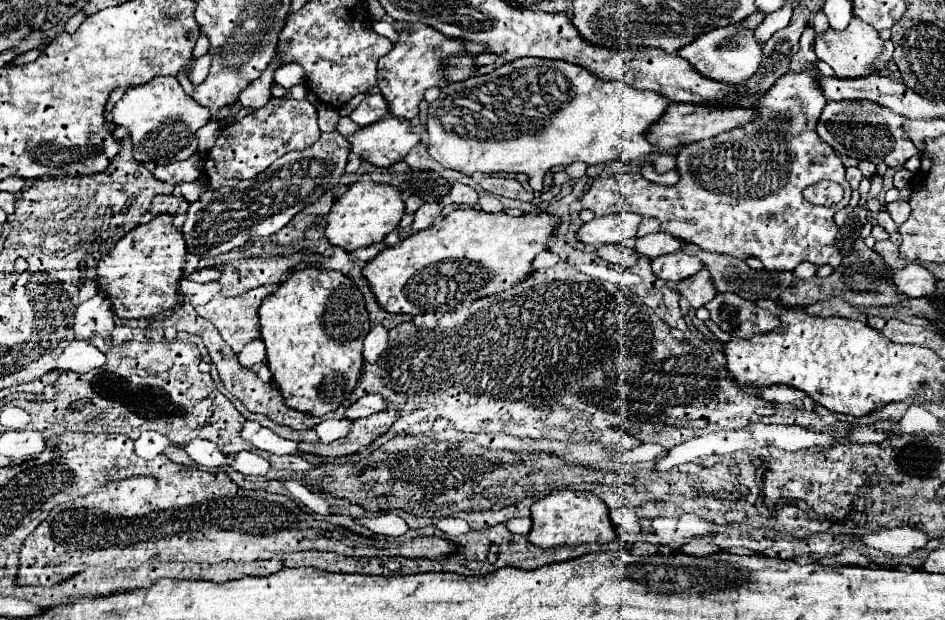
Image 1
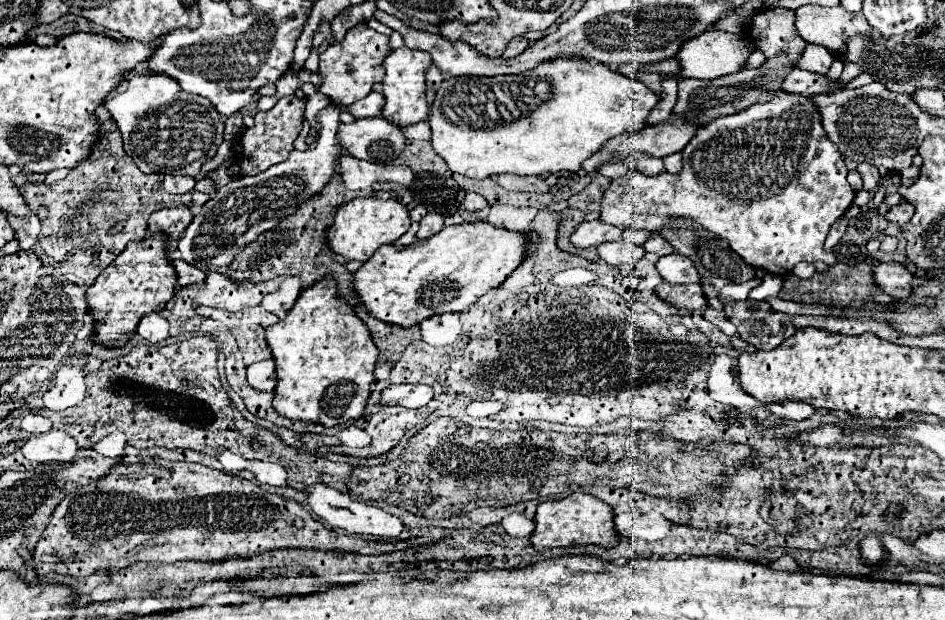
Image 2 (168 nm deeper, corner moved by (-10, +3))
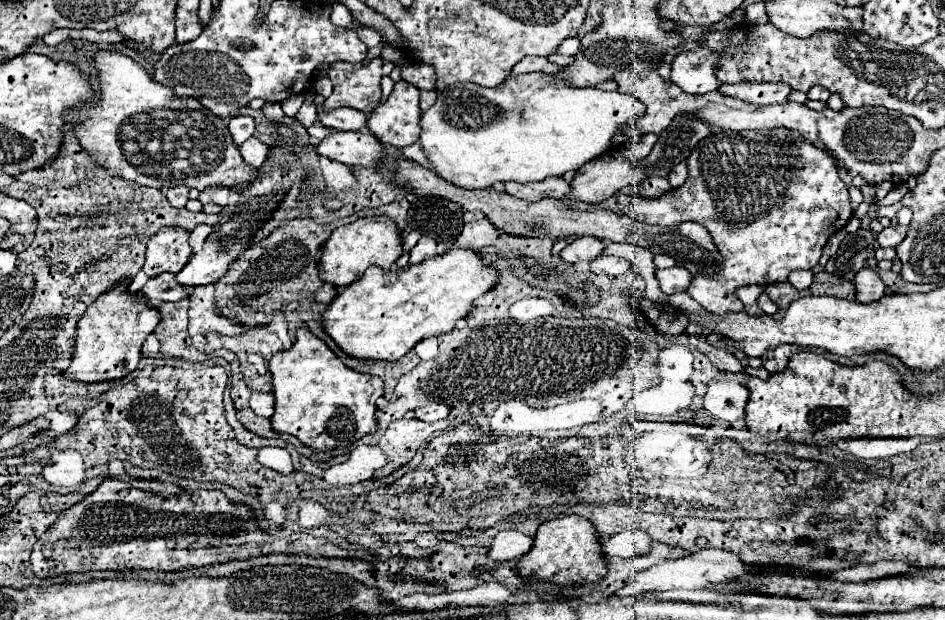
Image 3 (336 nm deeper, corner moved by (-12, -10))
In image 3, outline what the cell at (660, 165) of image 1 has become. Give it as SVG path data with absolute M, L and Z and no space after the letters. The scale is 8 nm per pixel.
M683 162L683 164L677 164L675 168L671 168L667 180L669 180L669 184L671 184L673 188L683 186L683 182L687 180L687 166L685 166L685 162Z

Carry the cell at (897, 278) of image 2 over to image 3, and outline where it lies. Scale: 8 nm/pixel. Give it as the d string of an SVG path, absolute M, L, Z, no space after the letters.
M863 268L857 272L855 286L857 286L857 300L863 304L871 304L875 300L881 300L885 294L889 294L879 274L871 268Z

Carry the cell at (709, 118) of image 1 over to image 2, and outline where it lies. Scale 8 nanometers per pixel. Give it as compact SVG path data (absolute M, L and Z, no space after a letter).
M665 121L665 123L653 125L653 127L645 127L641 131L631 131L631 133L625 133L625 135L617 135L617 137L609 139L609 143L605 143L605 147L601 147L601 151L597 151L597 155L591 155L589 159L585 159L583 171L593 173L601 165L609 163L611 159L627 159L633 153L645 153L645 155L651 155L651 157L665 157L665 155L683 151L683 147L689 143L689 139L695 135L695 131L697 131L697 125L693 125L693 123L683 123L683 121L679 121L679 123L671 121L669 123L669 121Z

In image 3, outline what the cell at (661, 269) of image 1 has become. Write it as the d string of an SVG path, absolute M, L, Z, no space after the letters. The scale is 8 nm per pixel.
M673 266L673 268L667 268L667 270L657 270L657 280L659 280L659 286L665 294L675 294L675 292L685 292L691 284L691 274L687 272L687 268L681 268L681 266Z

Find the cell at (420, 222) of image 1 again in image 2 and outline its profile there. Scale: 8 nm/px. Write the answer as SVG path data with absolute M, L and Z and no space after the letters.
M427 213L421 223L419 223L419 231L417 231L417 239L429 239L435 233L439 233L443 229L443 217L437 213Z

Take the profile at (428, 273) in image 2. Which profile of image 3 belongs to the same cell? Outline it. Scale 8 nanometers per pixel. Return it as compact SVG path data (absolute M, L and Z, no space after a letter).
M461 248L397 270L371 266L329 304L323 328L355 358L399 360L423 338L451 332L457 320L469 316L477 298L497 284L497 278L495 266L485 264L477 252Z

